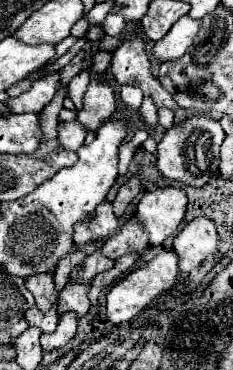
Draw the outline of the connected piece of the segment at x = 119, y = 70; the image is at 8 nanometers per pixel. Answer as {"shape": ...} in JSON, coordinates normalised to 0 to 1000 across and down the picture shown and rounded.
{"shape":[[[558,62],[558,84],[541,89],[524,122],[506,132],[489,132],[472,197],[515,230],[549,230],[549,224],[601,230],[618,257],[652,257],[652,268],[670,273],[670,289],[764,295],[738,257],[687,230],[678,214],[661,214],[661,203],[644,192],[627,105],[592,68]]]}

